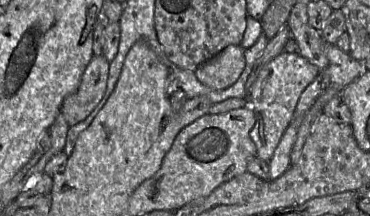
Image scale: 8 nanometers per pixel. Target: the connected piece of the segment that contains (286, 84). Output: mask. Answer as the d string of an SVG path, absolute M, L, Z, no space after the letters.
M282 52L265 64L247 93L248 105L256 114L250 138L256 147L256 157L269 162L284 132L291 123L296 105L304 89L313 82L319 69L297 53Z

